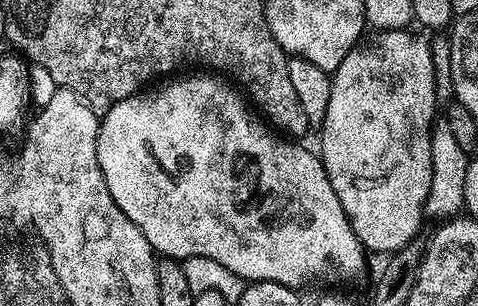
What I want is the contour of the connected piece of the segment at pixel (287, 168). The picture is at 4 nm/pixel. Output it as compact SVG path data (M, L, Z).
M181 74L173 78L178 78L178 80L170 79L165 82L170 82L170 84L163 85L154 96L149 93L149 90L142 90L134 96L123 98L103 113L97 129L97 161L103 170L107 190L111 194L111 198L115 198L115 206L119 206L119 210L123 210L123 214L127 214L127 218L131 218L131 222L135 222L135 226L139 226L143 238L147 238L147 242L153 247L154 253L170 260L179 261L192 256L211 258L215 262L219 262L219 266L227 266L227 270L231 270L231 274L235 274L240 280L246 282L255 280L279 282L283 286L294 290L301 290L304 284L313 284L316 280L355 279L365 268L367 250L359 242L355 230L351 230L351 222L339 202L339 194L335 194L335 190L327 178L327 170L323 166L320 155L314 149L312 152L311 149L304 148L301 142L294 142L292 139L274 131L250 107L246 97L244 95L241 97L236 92L238 89L232 83L222 79L220 75L185 75L189 74Z

